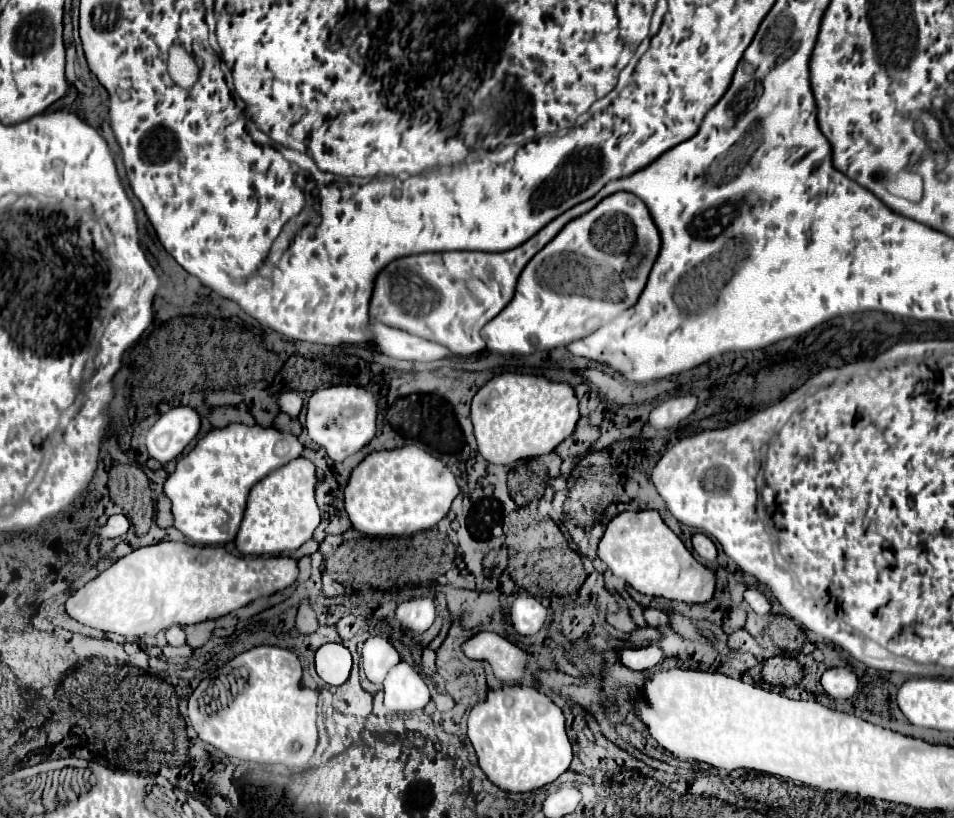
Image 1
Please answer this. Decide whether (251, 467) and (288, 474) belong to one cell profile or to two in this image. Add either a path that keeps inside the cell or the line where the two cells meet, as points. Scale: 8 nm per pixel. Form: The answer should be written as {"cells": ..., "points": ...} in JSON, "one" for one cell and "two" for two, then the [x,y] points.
{"cells":"two","points":[[246,507],[251,489],[261,479],[264,479],[275,469],[279,469],[279,467],[283,467],[283,465],[287,465],[287,463],[301,456]]}

